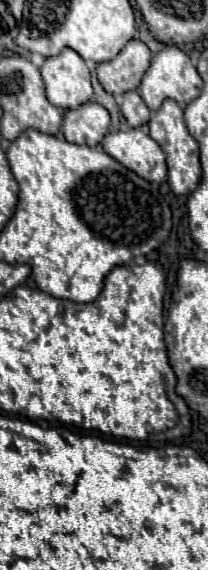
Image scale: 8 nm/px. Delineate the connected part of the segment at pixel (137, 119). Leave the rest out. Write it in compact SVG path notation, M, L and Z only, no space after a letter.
M130 90L130 92L122 94L120 112L126 118L128 126L132 126L132 128L148 124L148 120L150 120L150 110L144 104L144 100L140 100L140 94L136 90Z

